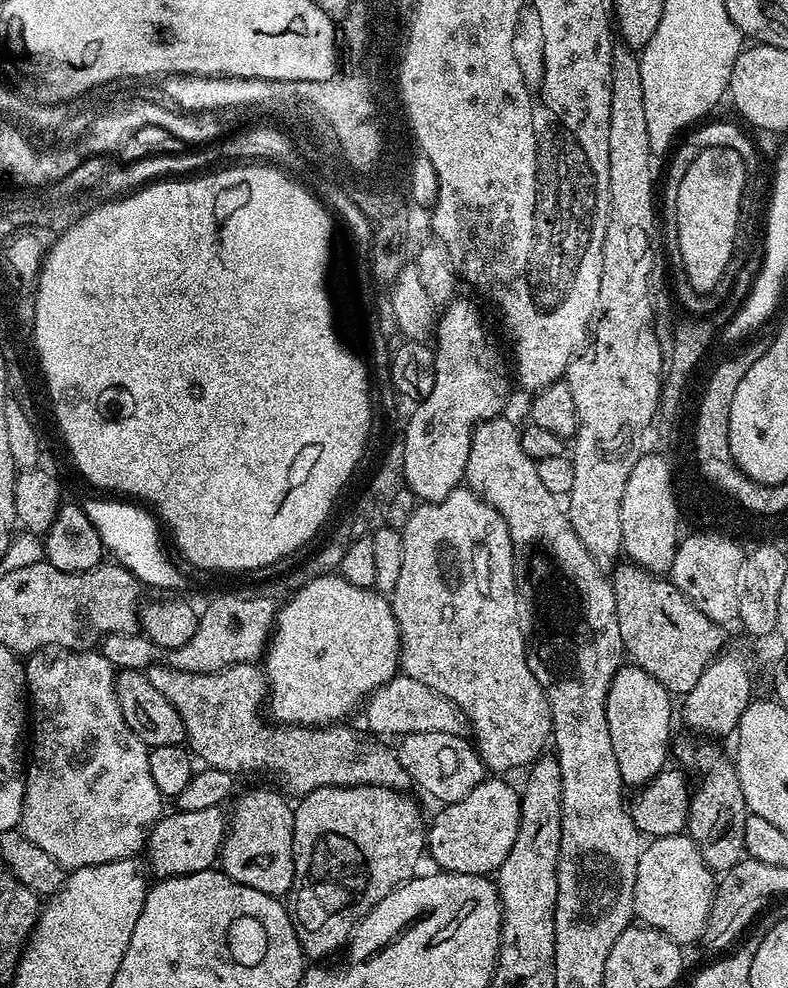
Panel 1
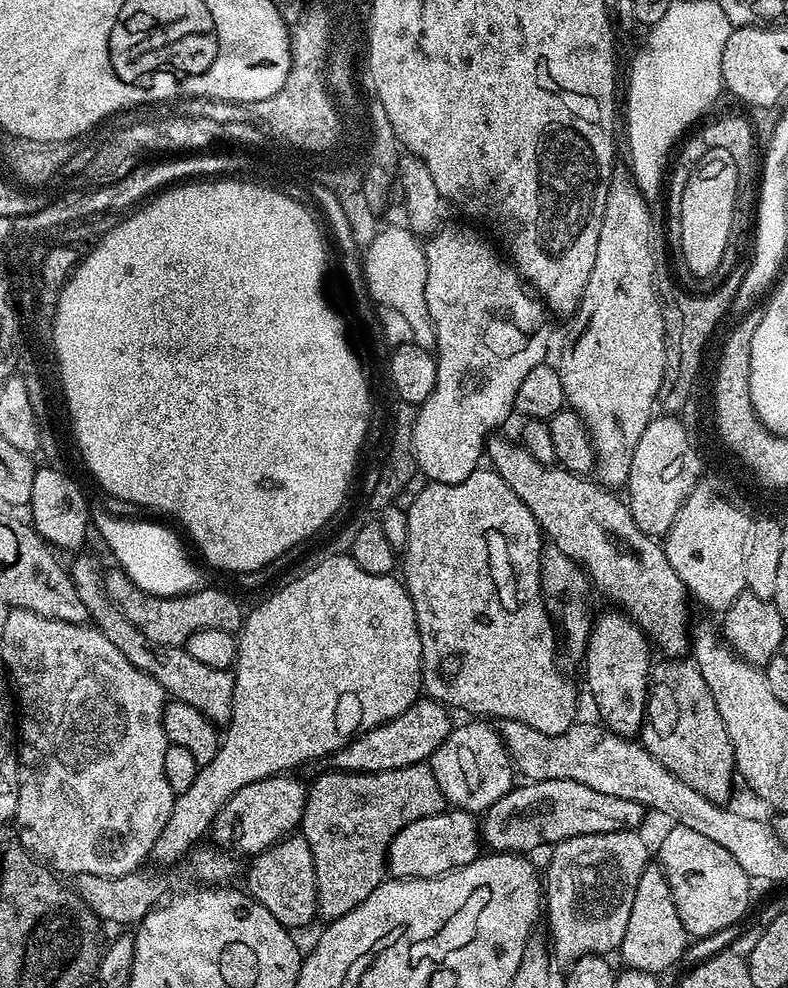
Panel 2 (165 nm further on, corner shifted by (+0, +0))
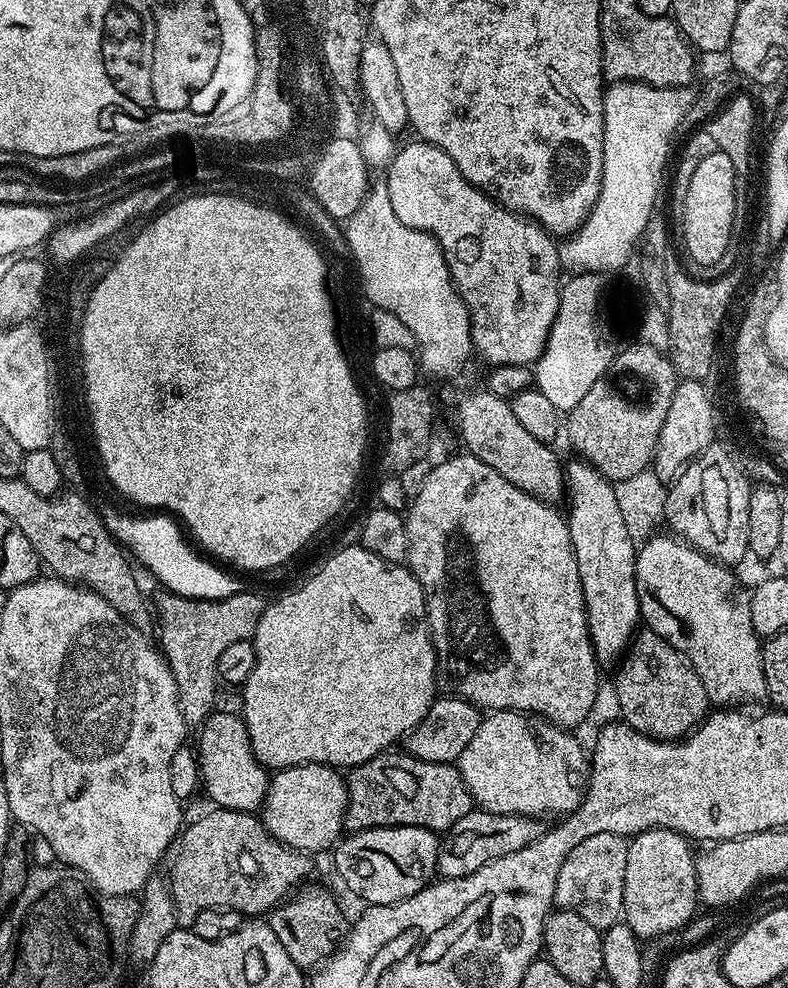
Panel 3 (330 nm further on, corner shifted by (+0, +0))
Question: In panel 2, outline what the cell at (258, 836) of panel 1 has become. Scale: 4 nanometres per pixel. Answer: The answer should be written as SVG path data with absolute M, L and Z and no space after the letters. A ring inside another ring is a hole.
M302 834L284 837L279 844L251 857L249 864L252 865L248 868L248 895L266 906L266 910L270 910L270 914L274 914L284 928L297 930L317 919L314 854L310 854L310 842L306 842Z

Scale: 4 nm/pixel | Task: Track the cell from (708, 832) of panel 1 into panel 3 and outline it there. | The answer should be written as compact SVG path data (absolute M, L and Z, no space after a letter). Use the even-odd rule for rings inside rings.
M641 631L633 639L619 668L616 700L624 715L621 716L623 723L629 724L635 732L645 732L656 740L677 741L693 731L708 715L710 701L698 674L684 653L674 650L674 646L658 634Z

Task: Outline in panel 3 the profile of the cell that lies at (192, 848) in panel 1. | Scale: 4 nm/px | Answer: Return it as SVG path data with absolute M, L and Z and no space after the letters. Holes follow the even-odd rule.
M299 764L279 769L269 779L268 793L262 805L262 819L266 830L278 842L290 846L299 852L315 854L333 847L345 831L344 819L348 809L348 782L337 769L328 764Z

